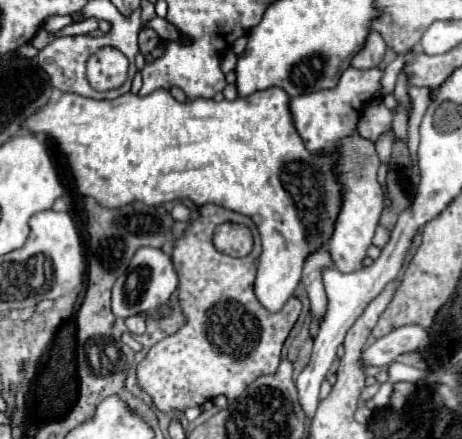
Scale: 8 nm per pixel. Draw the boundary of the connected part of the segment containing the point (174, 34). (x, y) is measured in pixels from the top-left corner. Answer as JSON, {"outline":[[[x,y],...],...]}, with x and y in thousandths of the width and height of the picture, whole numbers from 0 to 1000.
{"outline":[[[333,39],[320,62],[329,62],[346,84],[351,93],[394,93],[394,98],[411,98],[411,89],[403,89],[377,57],[368,57],[359,43],[346,43],[346,39]]]}

